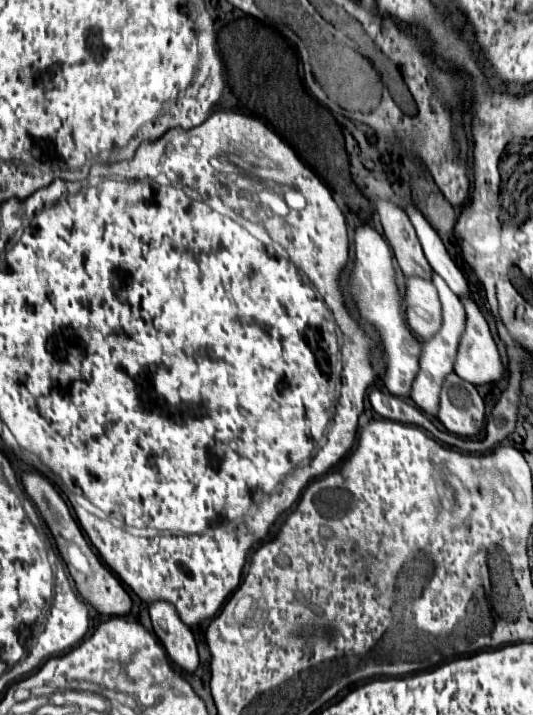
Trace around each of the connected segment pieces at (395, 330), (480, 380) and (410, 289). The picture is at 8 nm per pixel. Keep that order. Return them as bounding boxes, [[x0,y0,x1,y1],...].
[[351,225,421,397],[455,299,505,385],[407,277,441,339]]

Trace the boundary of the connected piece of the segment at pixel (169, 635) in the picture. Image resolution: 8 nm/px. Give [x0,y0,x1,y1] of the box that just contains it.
[149,601,199,673]

